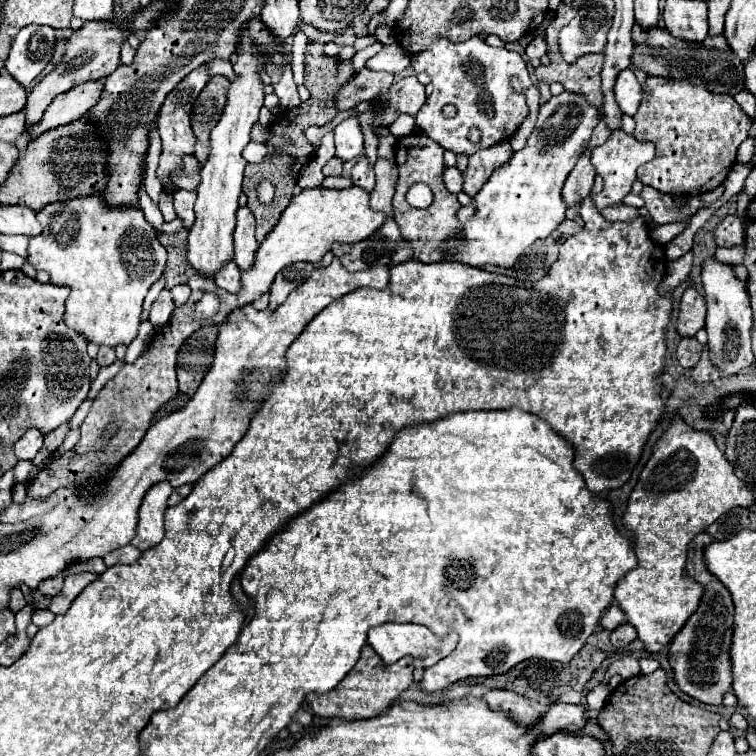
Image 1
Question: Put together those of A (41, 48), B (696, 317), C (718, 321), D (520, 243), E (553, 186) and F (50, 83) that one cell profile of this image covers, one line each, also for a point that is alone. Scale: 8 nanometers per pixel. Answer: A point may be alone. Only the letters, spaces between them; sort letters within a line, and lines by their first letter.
A
B
C
D E
F

